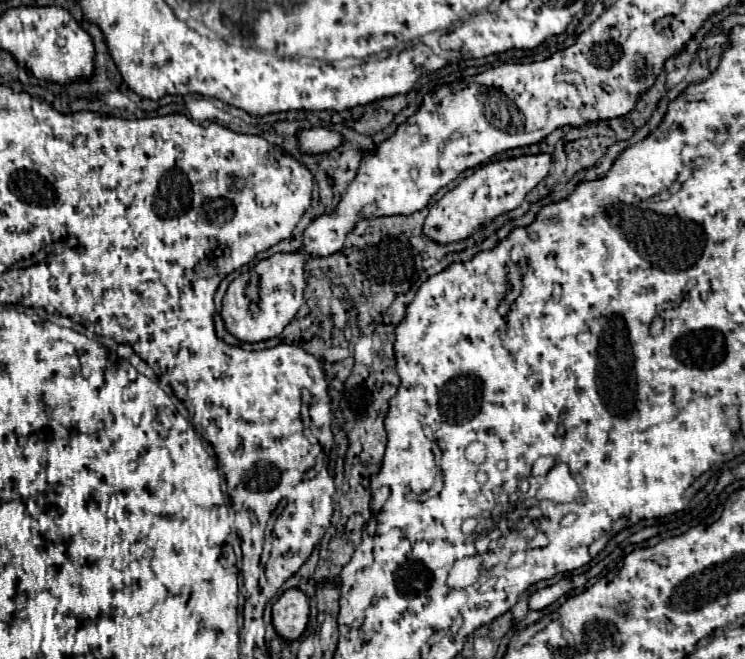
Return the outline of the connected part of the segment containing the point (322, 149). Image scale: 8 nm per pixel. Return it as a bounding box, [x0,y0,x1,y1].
[298,127,342,154]

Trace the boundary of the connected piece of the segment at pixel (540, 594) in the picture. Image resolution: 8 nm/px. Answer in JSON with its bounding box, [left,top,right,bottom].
[528,579,574,611]

